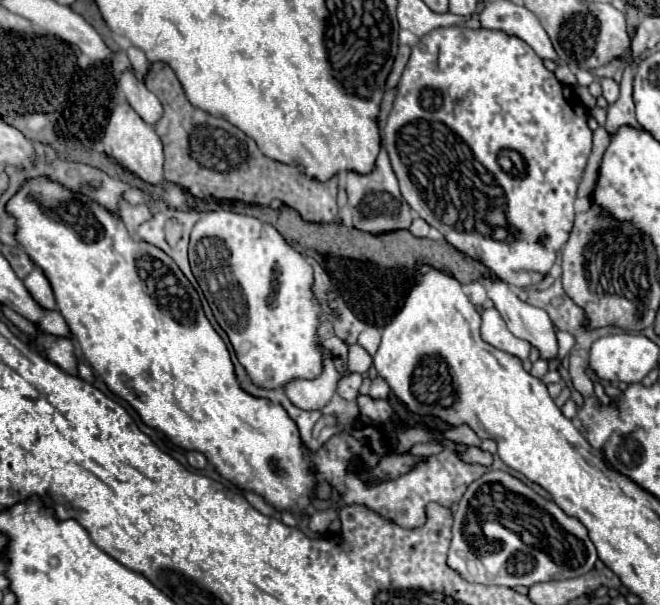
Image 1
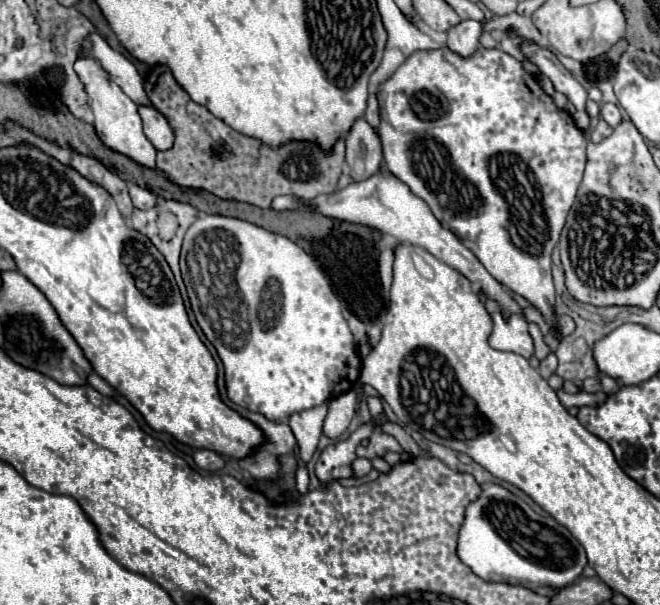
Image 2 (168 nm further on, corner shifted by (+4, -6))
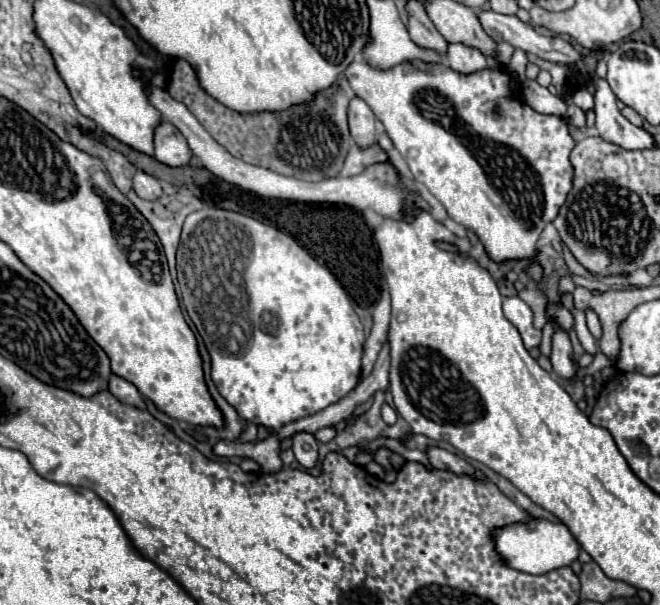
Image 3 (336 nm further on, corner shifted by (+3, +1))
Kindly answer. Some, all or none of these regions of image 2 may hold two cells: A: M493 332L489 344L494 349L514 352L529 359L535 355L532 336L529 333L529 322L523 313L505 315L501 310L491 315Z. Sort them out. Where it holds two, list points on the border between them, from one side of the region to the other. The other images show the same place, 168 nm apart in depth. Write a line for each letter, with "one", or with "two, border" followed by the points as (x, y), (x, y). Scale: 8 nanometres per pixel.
A: one

